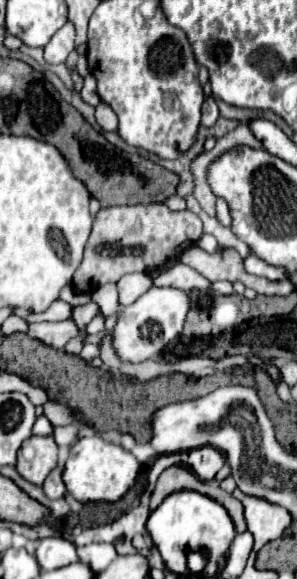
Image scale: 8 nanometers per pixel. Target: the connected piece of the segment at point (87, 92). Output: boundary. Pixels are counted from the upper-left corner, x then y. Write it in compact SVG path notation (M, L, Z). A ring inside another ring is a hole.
M88 74L88 76L84 78L82 90L80 90L78 94L80 94L80 98L82 98L86 104L90 104L90 106L98 106L98 104L100 104L100 98L98 98L98 94L96 94L96 80L94 80L92 74Z

